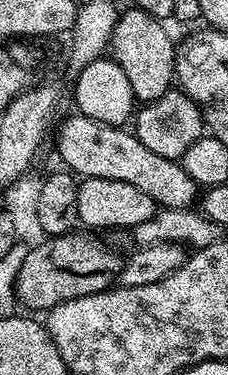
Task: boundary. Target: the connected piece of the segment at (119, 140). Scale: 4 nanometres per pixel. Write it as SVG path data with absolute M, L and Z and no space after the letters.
M74 112L72 116L58 130L58 154L67 171L73 172L82 178L103 178L104 180L124 180L124 184L133 184L140 188L140 192L148 192L152 200L157 202L159 207L168 209L184 209L193 207L200 198L200 187L184 172L181 161L164 156L156 156L149 148L144 148L140 140L129 129L120 126L109 126L100 124L88 116Z

